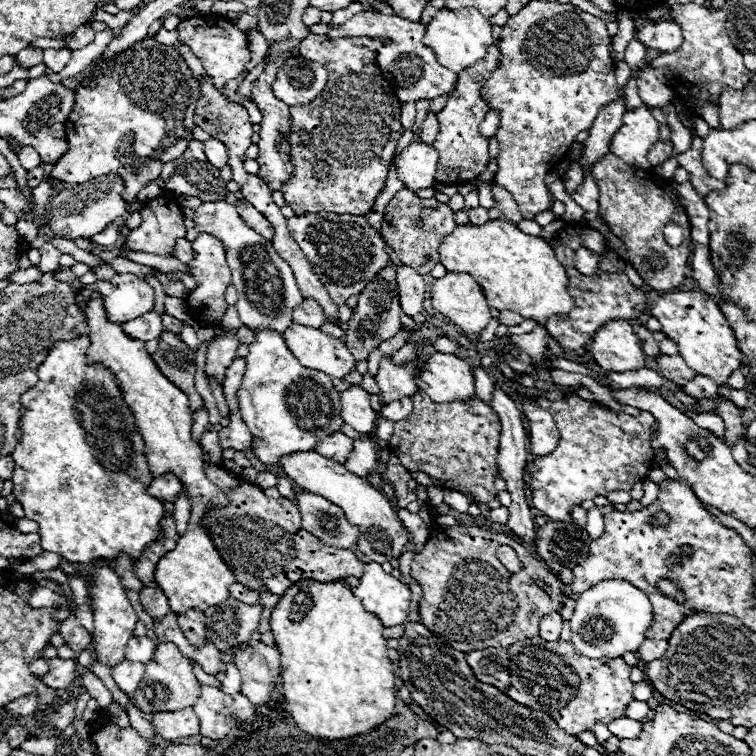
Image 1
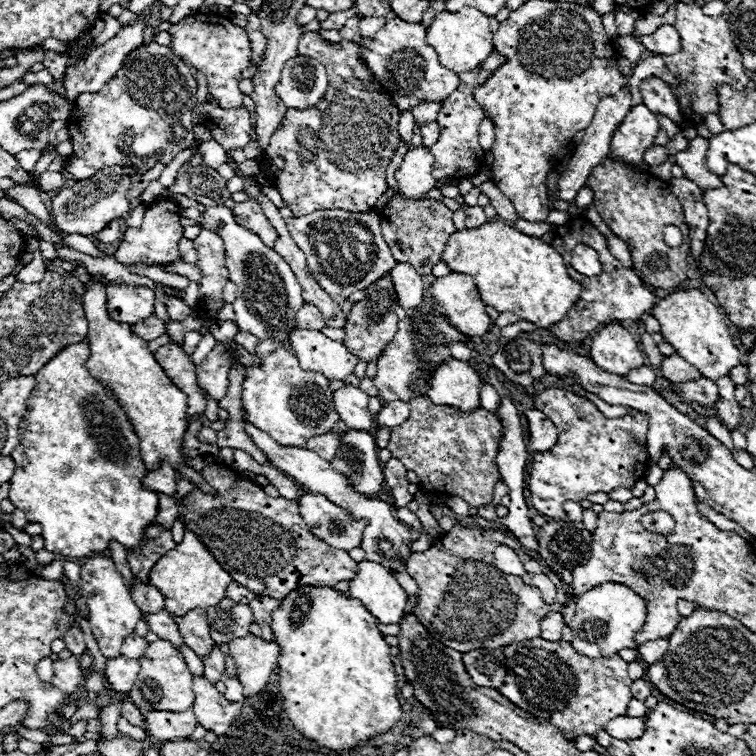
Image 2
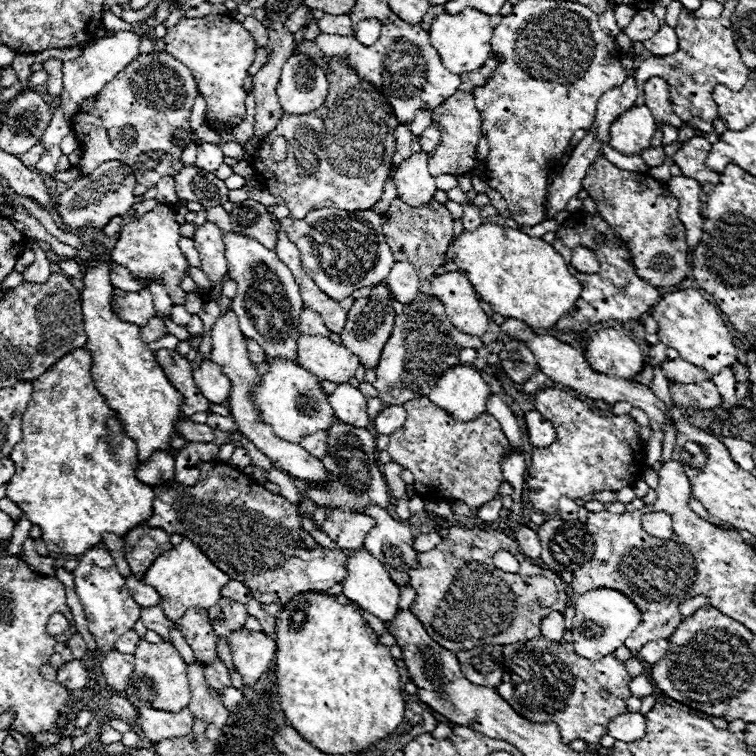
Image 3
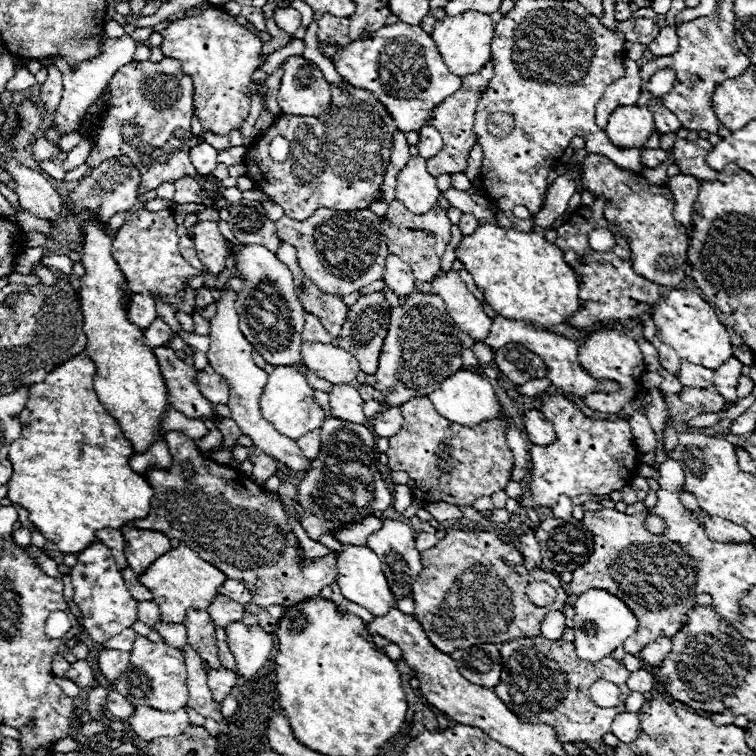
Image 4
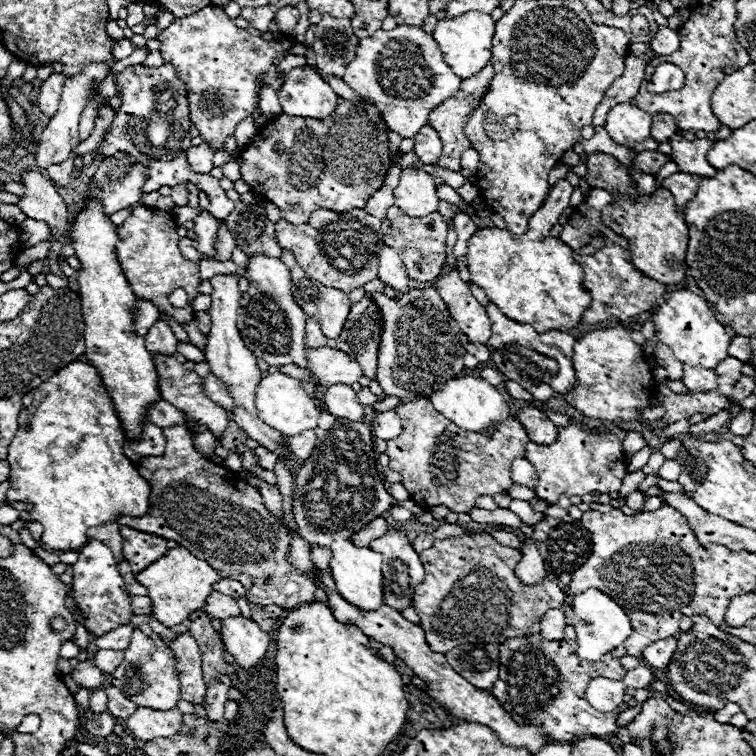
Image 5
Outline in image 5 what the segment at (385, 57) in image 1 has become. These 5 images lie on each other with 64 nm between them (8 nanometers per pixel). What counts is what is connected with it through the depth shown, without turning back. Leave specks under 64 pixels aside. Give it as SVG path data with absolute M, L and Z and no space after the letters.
M396 26L394 30L378 30L374 36L362 38L356 58L346 66L344 80L362 98L368 98L380 110L388 128L402 138L412 138L428 122L428 114L454 96L462 82L444 62L432 34L418 26Z

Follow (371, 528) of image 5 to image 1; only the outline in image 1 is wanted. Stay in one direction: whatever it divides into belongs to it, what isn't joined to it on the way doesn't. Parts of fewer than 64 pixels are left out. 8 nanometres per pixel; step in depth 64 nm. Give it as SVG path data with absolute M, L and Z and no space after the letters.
M304 492L296 496L296 506L302 514L302 526L322 542L336 548L354 548L360 528L350 524L342 508L322 496Z

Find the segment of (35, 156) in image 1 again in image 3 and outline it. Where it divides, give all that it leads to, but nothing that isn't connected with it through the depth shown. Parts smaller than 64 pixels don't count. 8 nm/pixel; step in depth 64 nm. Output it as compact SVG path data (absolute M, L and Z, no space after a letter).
M40 142L38 146L34 146L34 148L30 148L28 152L20 154L20 160L22 160L26 166L32 166L32 164L36 164L36 162L40 160L42 154L44 154L44 146L42 146L42 142Z

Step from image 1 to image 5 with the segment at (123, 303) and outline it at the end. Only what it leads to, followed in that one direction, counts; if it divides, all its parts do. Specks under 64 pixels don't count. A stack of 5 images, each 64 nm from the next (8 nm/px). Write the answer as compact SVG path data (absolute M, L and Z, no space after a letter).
M138 300L136 302L136 310L134 310L134 330L144 336L152 324L156 324L156 320L160 318L156 306L150 300Z

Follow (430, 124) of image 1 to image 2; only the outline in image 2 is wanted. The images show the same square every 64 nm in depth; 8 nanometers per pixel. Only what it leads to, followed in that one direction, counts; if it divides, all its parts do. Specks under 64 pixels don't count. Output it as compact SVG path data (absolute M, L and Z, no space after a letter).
M430 122L430 124L422 126L422 144L424 144L426 148L432 148L432 146L436 144L438 136L440 136L440 128L438 128L436 122Z

